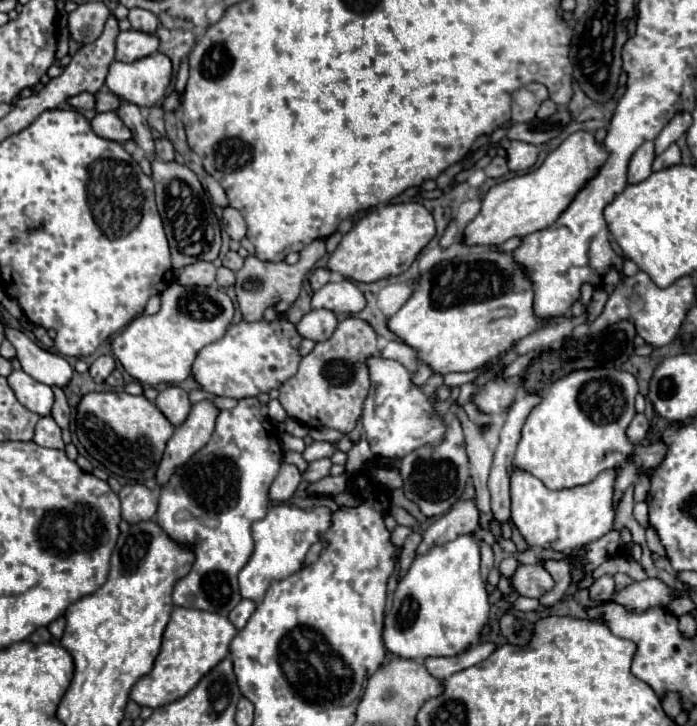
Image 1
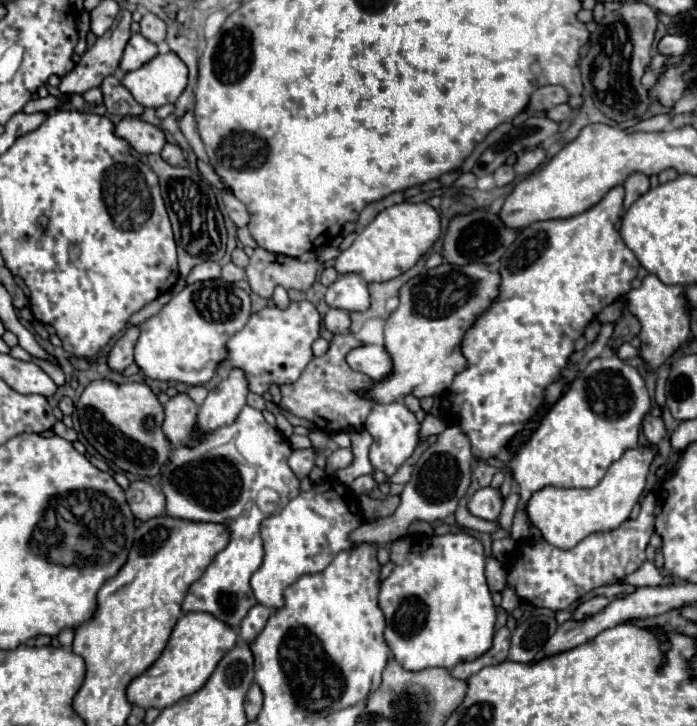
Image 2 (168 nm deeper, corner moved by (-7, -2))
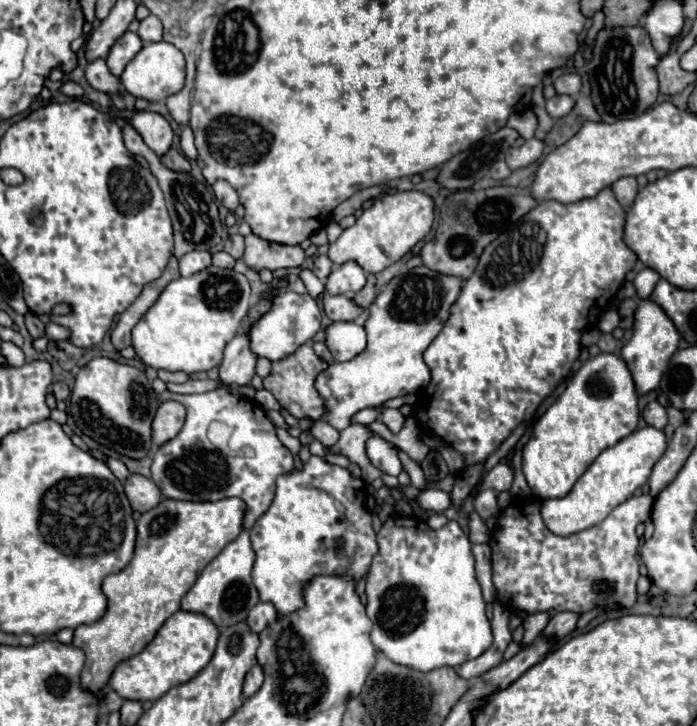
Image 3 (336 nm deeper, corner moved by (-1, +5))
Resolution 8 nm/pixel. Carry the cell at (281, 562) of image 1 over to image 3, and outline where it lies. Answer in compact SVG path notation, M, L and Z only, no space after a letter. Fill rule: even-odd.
M312 455L302 469L294 469L276 479L276 495L268 511L252 525L250 541L256 553L256 563L252 569L254 587L260 593L260 601L274 603L280 615L288 615L304 607L304 587L318 575L354 575L352 579L358 583L366 577L370 561L378 553L372 513L366 509L366 481L352 477L344 467L330 465L322 457ZM356 491L364 491L364 501Z

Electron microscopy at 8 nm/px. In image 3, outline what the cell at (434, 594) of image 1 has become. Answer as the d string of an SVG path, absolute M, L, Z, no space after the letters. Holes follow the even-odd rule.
M390 515L378 531L378 545L380 551L374 555L370 573L366 577L366 613L374 623L370 637L376 649L398 665L426 673L438 667L460 667L462 663L480 657L492 645L486 605L474 575L472 545L456 521L450 521L442 529L434 531L424 521L414 517ZM392 553L396 565L390 561Z

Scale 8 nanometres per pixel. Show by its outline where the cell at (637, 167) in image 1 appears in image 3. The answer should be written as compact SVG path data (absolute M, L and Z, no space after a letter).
M622 177L618 179L614 185L612 185L612 191L616 195L616 199L620 201L620 205L624 209L628 209L638 193L638 183L636 183L636 177Z

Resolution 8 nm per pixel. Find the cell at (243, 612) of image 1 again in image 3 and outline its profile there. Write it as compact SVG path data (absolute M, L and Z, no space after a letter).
M256 603L252 609L250 609L250 613L248 613L248 625L250 625L250 629L252 631L256 631L256 633L262 633L264 631L264 627L268 627L270 623L274 623L278 619L278 611L276 611L276 607L272 605L272 603Z

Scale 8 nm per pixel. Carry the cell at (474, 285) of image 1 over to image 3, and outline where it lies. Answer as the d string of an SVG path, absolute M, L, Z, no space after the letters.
M420 265L394 277L368 307L368 319L364 323L368 345L358 357L342 363L328 353L324 343L312 345L316 355L328 365L318 373L314 385L324 401L324 419L334 429L346 429L352 415L366 407L380 407L388 399L416 393L428 385L430 373L422 353L444 327L448 309L456 301L460 287L462 281L458 277L444 277L442 273L432 273L432 269Z

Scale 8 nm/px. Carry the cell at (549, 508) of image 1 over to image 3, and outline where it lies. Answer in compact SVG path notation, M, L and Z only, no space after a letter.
M646 425L644 429L636 429L634 433L618 441L618 445L602 451L566 497L548 499L542 503L544 523L556 535L572 535L602 523L614 507L624 503L638 487L646 485L652 467L664 455L666 447L668 441L662 429L650 425Z

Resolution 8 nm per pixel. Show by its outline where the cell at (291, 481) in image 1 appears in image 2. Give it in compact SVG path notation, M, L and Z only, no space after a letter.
M294 450L290 460L288 460L288 466L296 474L298 480L306 478L308 472L314 468L314 454L312 454L312 450Z

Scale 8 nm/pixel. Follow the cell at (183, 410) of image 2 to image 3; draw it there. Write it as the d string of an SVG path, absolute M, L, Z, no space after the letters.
M166 401L158 407L156 417L152 421L152 441L156 447L176 437L176 433L184 425L184 415L186 415L186 409L176 401Z

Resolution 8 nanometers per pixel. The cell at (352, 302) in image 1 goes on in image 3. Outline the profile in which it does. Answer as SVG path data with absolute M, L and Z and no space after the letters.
M356 261L342 263L326 279L326 291L332 295L354 295L366 285L366 273Z

